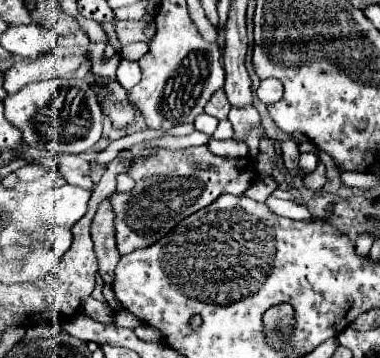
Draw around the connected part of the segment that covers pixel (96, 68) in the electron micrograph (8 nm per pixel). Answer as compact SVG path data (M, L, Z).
M89 45L89 55L91 55L91 71L97 73L97 75L115 75L119 63L123 61L121 53L115 53L113 57L105 59L103 57L103 49L101 47L91 47Z

